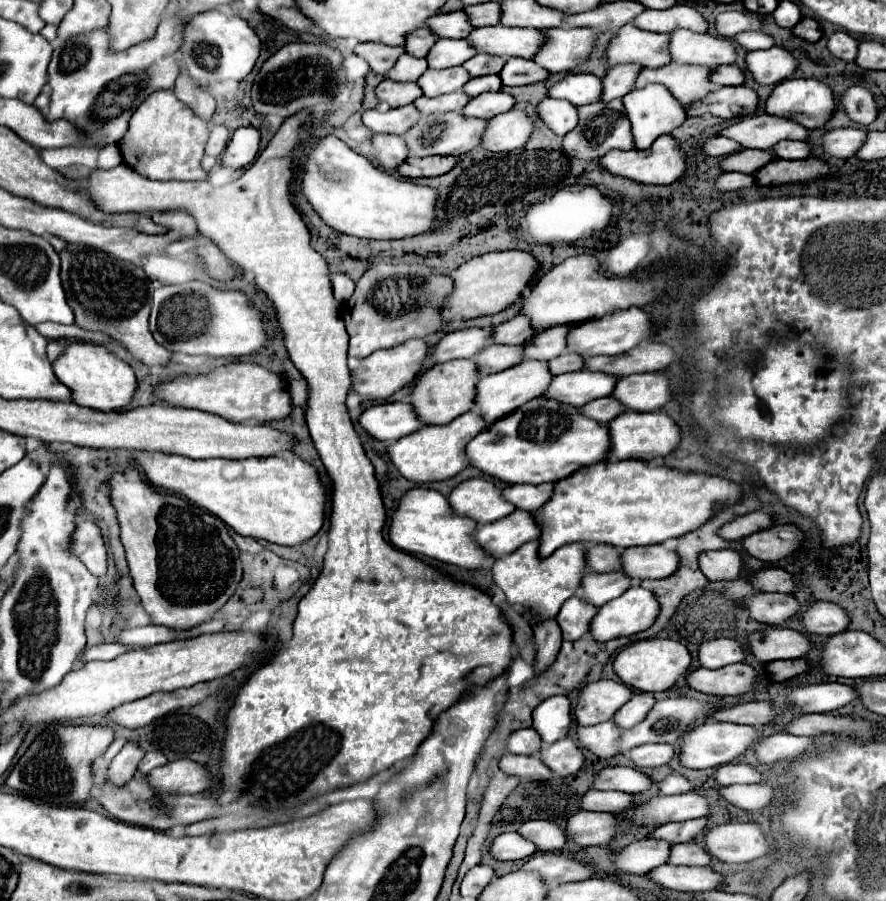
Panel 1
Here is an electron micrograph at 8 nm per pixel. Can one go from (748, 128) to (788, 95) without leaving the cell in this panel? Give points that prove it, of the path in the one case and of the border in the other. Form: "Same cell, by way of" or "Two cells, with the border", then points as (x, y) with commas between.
Two cells, with the border (766, 113), (790, 118), (791, 121), (798, 122), (798, 124), (801, 124), (809, 131)

